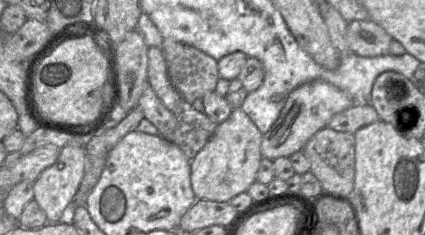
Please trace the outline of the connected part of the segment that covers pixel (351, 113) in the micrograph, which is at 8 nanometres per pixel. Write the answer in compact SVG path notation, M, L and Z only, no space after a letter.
M354 104L334 115L327 126L339 132L355 134L358 129L379 120L380 117L371 104Z

